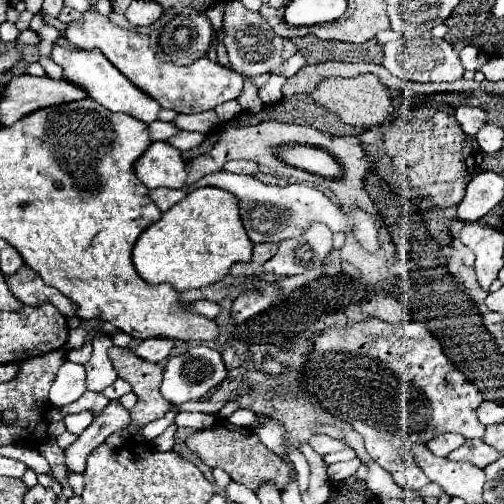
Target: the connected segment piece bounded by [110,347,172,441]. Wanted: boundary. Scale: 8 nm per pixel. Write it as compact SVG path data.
M112 347L110 349L110 359L112 359L114 369L118 371L118 377L128 381L132 385L132 391L138 395L138 403L130 409L130 417L132 417L132 425L136 429L134 439L140 441L140 429L144 425L148 425L150 421L164 417L170 411L170 407L172 407L172 403L166 401L160 395L160 389L158 389L160 381L162 381L162 367L158 363L152 363L152 361L146 361L146 359L138 357L132 349L126 349L126 347Z

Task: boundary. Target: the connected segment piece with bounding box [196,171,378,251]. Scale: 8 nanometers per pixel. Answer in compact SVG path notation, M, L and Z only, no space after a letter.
M214 171L208 173L206 177L202 177L196 187L220 187L226 189L228 193L232 193L238 199L238 207L240 207L240 217L244 223L244 229L248 233L248 237L254 243L266 243L266 241L274 241L280 243L288 237L298 237L310 221L320 221L324 225L328 225L332 231L342 231L346 233L348 229L354 229L356 239L368 249L368 251L376 251L378 249L378 233L376 233L376 225L374 221L366 215L366 213L352 213L352 215L344 215L342 209L338 209L320 189L316 187L308 187L308 185L286 185L286 187L278 187L278 185L264 185L262 181L250 177L250 175L236 175L236 173L228 173L228 171Z

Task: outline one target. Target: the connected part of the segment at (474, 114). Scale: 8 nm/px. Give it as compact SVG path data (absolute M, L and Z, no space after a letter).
M468 105L456 107L454 117L466 135L474 135L476 129L480 129L480 125L486 123L486 111L478 109L478 107L468 107Z

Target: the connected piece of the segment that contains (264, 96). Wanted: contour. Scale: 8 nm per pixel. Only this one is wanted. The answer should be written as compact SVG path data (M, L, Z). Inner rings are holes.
M272 73L270 81L260 89L260 99L266 103L266 105L274 105L282 99L282 85L286 83L286 77L280 77L276 73Z

